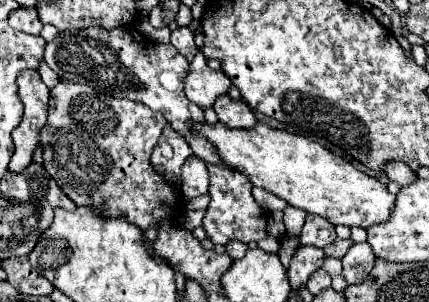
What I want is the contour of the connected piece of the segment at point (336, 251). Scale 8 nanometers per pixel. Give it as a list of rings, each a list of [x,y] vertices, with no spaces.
[[[334,240],[332,244],[328,244],[328,246],[324,248],[324,254],[330,256],[330,258],[342,258],[352,244],[354,244],[352,240]]]

